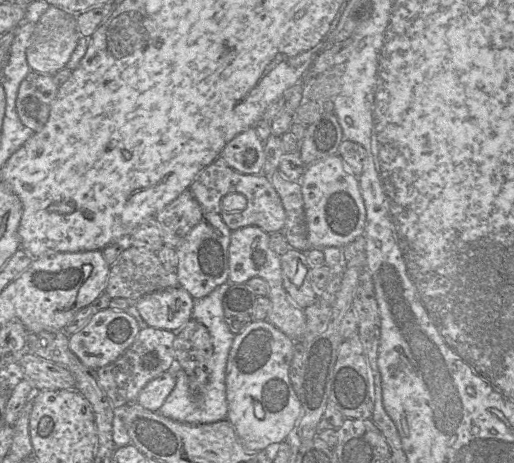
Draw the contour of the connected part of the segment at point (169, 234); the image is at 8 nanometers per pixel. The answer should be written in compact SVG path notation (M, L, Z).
M190 190L183 191L155 216L162 230L164 245L176 249L203 216L204 211Z

